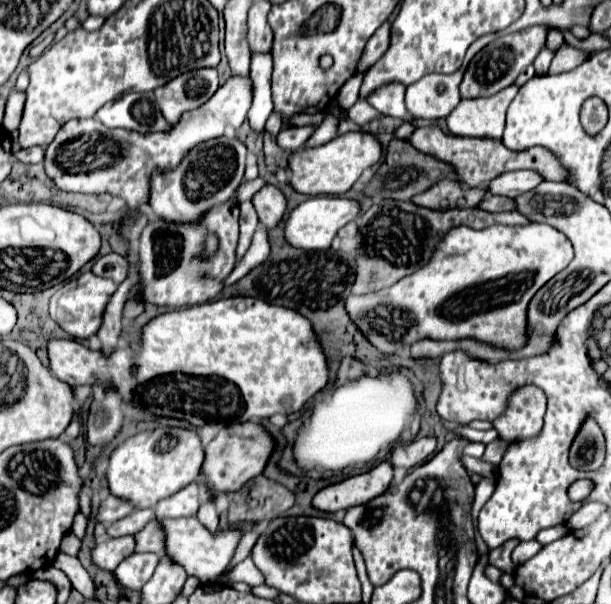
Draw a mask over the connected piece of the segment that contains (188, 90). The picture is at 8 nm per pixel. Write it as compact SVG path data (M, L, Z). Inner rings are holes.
M214 67L186 71L166 85L154 89L156 103L166 121L174 123L180 111L190 111L206 103L218 89L218 71Z

